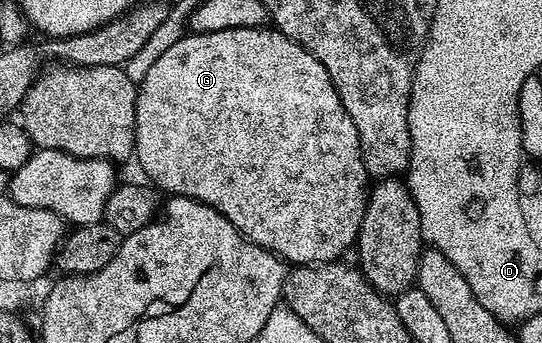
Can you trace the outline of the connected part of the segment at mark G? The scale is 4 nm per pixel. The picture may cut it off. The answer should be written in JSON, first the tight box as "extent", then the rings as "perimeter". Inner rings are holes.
{"extent":[135,27,367,266],"perimeter":[[[275,27],[228,29],[210,33],[186,32],[171,47],[167,47],[167,51],[159,55],[159,59],[155,59],[151,71],[147,71],[147,75],[140,81],[135,123],[135,161],[141,164],[142,171],[150,177],[148,180],[158,190],[166,189],[166,194],[190,197],[202,201],[204,205],[210,205],[212,209],[222,213],[248,241],[270,249],[290,266],[326,265],[328,261],[344,258],[344,253],[354,248],[357,232],[363,223],[367,196],[367,174],[355,123],[351,123],[351,115],[347,115],[339,99],[339,91],[335,91],[335,83],[331,83],[327,67],[323,67],[323,63],[319,63],[319,59],[315,59],[311,51],[307,51],[300,43],[283,35]]]}

